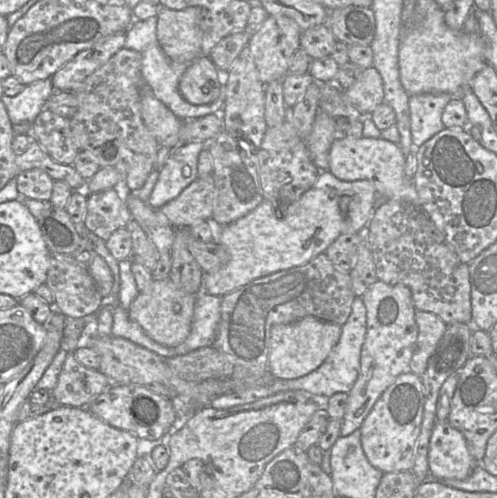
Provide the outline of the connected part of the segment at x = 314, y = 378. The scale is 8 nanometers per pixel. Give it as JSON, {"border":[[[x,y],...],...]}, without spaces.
{"border":[[[355,297],[351,314],[343,326],[338,343],[325,361],[308,375],[293,380],[274,380],[268,384],[253,385],[238,392],[221,395],[211,401],[213,409],[229,409],[235,406],[250,404],[257,400],[285,391],[301,391],[311,397],[325,400],[336,393],[349,393],[360,372],[361,350],[367,332],[366,309],[361,297]]]}

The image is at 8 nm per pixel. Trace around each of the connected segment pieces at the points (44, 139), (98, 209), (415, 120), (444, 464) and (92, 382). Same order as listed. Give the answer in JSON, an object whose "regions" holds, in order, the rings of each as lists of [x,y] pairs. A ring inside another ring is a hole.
{"regions":[[[[43,109],[35,118],[31,134],[58,163],[72,165],[78,149],[70,126],[70,119]]],[[[112,188],[88,195],[83,225],[104,242],[132,219],[123,191],[126,189]]],[[[446,92],[421,93],[410,96],[410,126],[414,148],[419,148],[445,128],[442,114],[453,97]]],[[[448,420],[436,422],[429,443],[428,467],[430,476],[442,481],[447,479],[464,480],[468,478],[477,462],[468,450],[463,434],[452,427]]],[[[68,351],[58,376],[57,384],[51,391],[51,401],[60,406],[87,408],[100,394],[106,391],[111,384],[110,379],[99,370],[92,370],[81,365],[73,351]]]]}

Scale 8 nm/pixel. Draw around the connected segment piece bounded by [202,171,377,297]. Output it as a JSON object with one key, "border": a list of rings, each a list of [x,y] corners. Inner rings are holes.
{"border":[[[321,171],[315,184],[298,201],[289,205],[285,218],[278,219],[271,203],[263,200],[245,216],[221,227],[219,244],[228,254],[228,262],[216,272],[203,274],[202,290],[209,295],[223,297],[255,279],[308,263],[325,253],[340,235],[355,234],[365,227],[373,215],[376,195],[377,191],[371,181],[342,181],[329,171]],[[344,196],[348,198],[347,215],[342,215],[339,209],[339,199]]]}

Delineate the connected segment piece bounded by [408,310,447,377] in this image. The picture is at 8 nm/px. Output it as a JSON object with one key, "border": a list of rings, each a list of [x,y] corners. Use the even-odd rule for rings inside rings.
{"border":[[[416,310],[415,319],[418,326],[417,347],[408,370],[421,377],[445,333],[447,324],[437,315],[421,310]]]}

